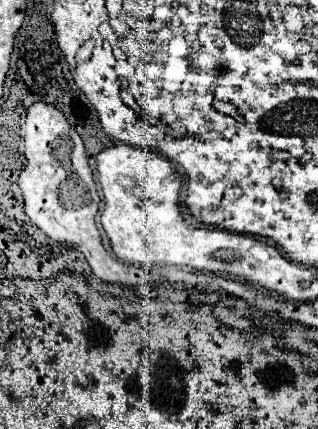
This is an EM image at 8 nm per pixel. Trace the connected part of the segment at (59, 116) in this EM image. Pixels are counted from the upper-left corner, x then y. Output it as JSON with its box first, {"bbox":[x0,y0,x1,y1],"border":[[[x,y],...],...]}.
{"bbox":[16,104,138,284],"border":[[[32,104],[26,112],[24,124],[20,126],[20,146],[24,146],[26,166],[16,182],[24,192],[28,218],[52,240],[68,242],[80,250],[100,280],[112,284],[138,284],[138,266],[124,264],[114,256],[104,258],[106,250],[94,220],[100,202],[96,182],[88,164],[84,140],[66,116],[50,104]]]}

